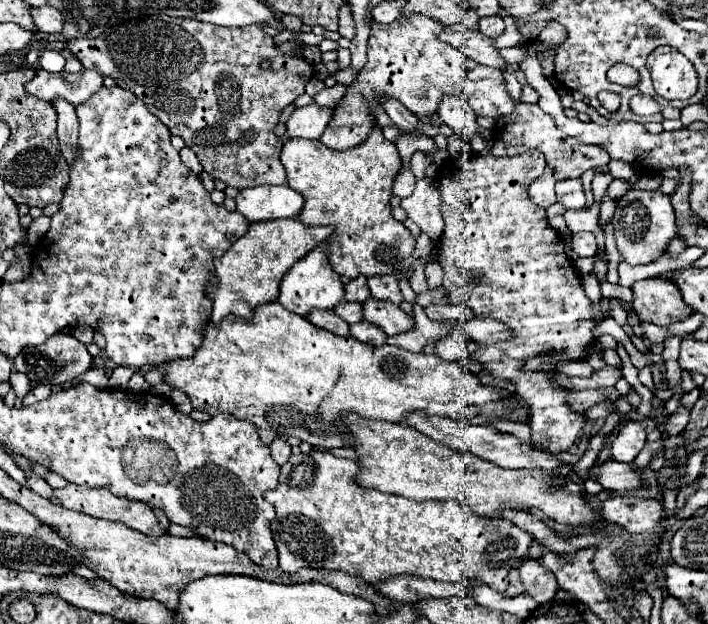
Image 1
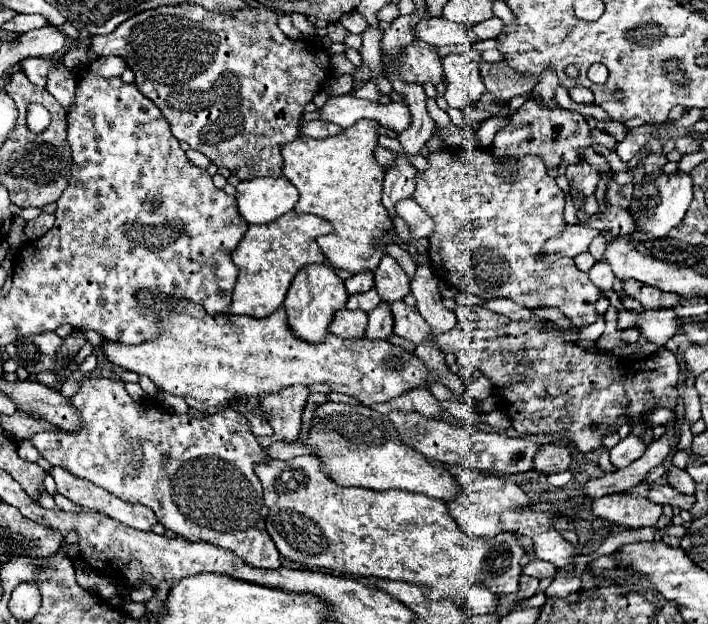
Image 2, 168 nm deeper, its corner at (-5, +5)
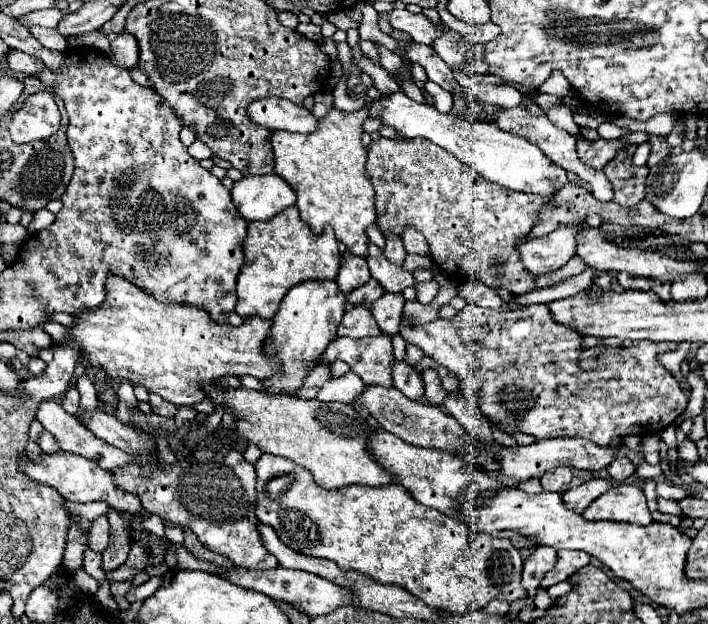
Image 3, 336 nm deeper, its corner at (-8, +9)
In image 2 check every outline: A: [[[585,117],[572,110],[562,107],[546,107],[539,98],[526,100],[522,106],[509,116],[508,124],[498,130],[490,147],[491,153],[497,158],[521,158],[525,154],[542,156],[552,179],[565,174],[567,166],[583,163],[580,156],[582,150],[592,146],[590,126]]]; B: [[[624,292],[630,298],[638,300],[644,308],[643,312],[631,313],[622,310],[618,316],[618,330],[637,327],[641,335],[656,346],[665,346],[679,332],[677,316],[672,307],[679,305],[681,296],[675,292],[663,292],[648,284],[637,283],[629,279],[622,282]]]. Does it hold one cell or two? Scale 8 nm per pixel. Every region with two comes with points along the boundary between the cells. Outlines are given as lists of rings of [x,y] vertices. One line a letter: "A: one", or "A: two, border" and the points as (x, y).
A: one
B: two, border (671, 309), (669, 307), (662, 307), (644, 310)

